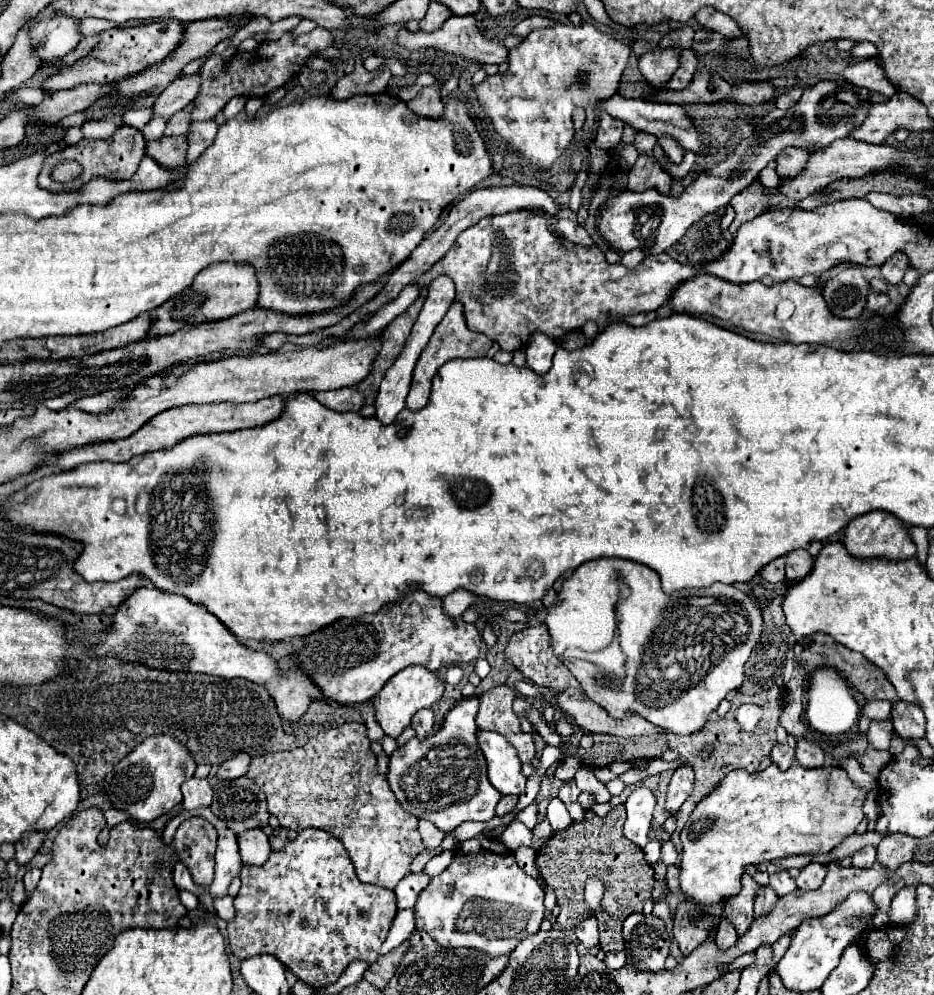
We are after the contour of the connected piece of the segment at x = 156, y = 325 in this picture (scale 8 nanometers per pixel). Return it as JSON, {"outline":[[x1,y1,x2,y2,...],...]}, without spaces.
{"outline":[[233,262,211,264,201,274,197,274,193,284,185,292,177,294,175,298,167,300,165,304,161,304,151,312,151,334,147,334,147,338,171,334,171,332,175,334,187,324,201,324,201,322,231,318,243,310,253,308,257,302,257,292,259,292,259,286,257,286,255,270,249,264,245,266,233,264]]}

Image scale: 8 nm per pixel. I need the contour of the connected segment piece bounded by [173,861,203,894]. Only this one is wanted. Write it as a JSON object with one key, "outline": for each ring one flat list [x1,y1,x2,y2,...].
{"outline":[[177,861,175,866,173,866,173,882,175,882,175,886,177,886,179,890,189,890,189,892,193,892,193,894,203,892,203,888,199,888,199,886,193,882,188,868,182,861]]}

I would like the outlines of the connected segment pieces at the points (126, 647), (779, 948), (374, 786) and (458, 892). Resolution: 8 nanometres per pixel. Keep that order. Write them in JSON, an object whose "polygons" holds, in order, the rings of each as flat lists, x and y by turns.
{"polygons":[[[137,588,113,614,111,628,103,640,93,644,95,656,113,656,121,662,143,664,155,670,171,672,203,672,221,678,245,678,261,684,271,694,279,716,285,722,299,722,313,702,327,702,319,692,319,686,303,674,299,668,281,670,277,662,265,654,243,646,227,628,209,614,203,606,191,600,167,594,161,590]],[[781,936,775,944,771,944,771,948,773,948,773,968,771,968,771,972,777,968,777,964,779,964,779,960,783,958,783,954,785,954,785,950,789,948,789,942,791,942,791,936]],[[347,722,343,726,321,732,313,736,305,746,295,750,255,756,251,760,247,778,253,778,263,788,269,812,279,818,281,826,295,832,301,832,303,828,319,828,331,832,337,840,341,840,353,860,361,882,393,890,397,882,409,874,409,866,415,856,425,850,421,834,417,830,417,818,401,810,385,776,377,772,377,758,371,752,367,728,361,722]],[[475,836,459,844,459,848,455,850,453,864,439,876,435,876,431,884,421,892,415,904,415,916,417,916,417,930,431,934,445,948,465,946,483,950,491,956,501,956,513,952,523,938,539,932,539,926,545,918,543,888,535,878,527,876,517,866,513,854,499,840]]]}

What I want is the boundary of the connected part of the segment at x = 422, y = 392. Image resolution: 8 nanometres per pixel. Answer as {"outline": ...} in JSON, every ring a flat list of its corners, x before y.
{"outline":[[453,302,449,312,445,314,445,318,437,324,427,348,423,350,417,366,415,366,415,372,413,372,413,382,411,382,411,390,409,390,409,396,407,396,407,408,409,410,421,410,427,400,429,400,429,390,431,390,431,380,433,376,437,374,437,370,453,360,453,358,481,358,487,354,487,350,491,348,493,340,483,336,483,334,477,334,477,332,471,332,467,330,467,324,465,324,465,316,463,316,463,306,459,302]]}

